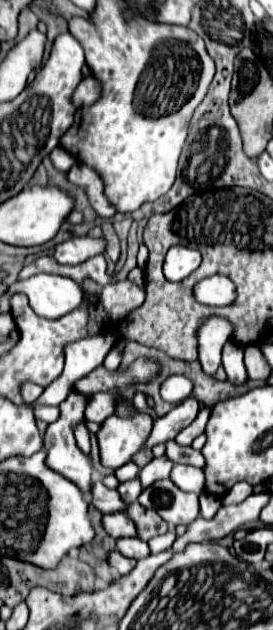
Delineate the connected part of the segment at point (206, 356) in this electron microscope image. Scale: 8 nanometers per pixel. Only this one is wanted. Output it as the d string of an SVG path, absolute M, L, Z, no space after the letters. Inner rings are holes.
M212 315L200 323L196 329L198 339L198 361L206 375L214 375L216 369L222 365L220 353L222 345L232 337L232 323L224 321L224 317Z

